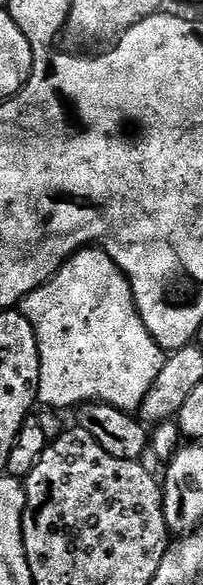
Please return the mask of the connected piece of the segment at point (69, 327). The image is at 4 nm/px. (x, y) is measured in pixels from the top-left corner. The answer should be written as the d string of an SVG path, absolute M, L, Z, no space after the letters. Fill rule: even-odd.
M88 246L73 253L51 279L23 299L21 311L34 324L41 374L38 403L51 408L71 408L88 402L102 402L134 413L142 409L145 394L154 386L165 363L165 353L151 336L135 305L135 289L126 274L99 246Z

